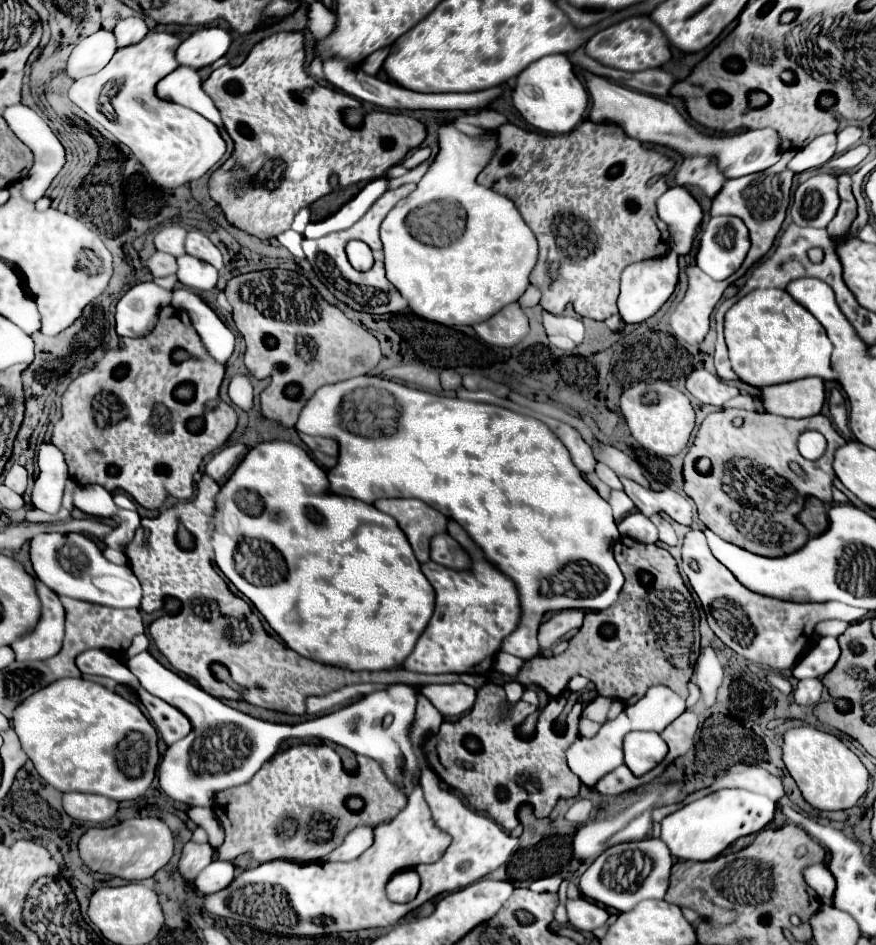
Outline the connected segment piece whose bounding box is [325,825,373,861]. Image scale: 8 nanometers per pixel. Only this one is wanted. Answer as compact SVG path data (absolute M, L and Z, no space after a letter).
M355 827L335 851L331 851L325 861L351 861L357 859L367 847L373 845L373 827Z

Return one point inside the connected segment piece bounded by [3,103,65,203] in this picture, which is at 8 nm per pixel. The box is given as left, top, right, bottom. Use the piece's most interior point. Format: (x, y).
(49, 154)

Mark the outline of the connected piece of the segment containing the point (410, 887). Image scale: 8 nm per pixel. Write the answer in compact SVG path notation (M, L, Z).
M409 869L409 871L399 871L391 877L387 883L387 897L393 903L409 903L415 899L419 891L419 875Z

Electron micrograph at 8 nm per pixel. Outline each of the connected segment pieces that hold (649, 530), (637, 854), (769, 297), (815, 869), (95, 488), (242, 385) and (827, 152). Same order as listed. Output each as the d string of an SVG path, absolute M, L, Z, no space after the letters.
M631 513L619 523L619 533L641 543L657 543L657 527L641 513Z
M643 839L637 843L621 843L601 853L595 863L581 875L579 889L585 897L613 907L617 911L631 911L643 899L663 899L669 887L669 871L673 859L661 839Z
M755 289L747 293L745 297L741 297L725 313L725 343L729 347L729 361L733 371L739 375L741 381L753 387L787 383L787 381L795 381L803 377L833 379L833 371L829 365L833 345L823 325L783 289Z
M815 863L803 869L805 883L815 889L815 893L821 899L831 899L835 891L835 877L831 877L831 871L825 867L825 863Z
M83 485L75 489L75 507L95 517L109 517L109 491L101 485Z
M237 375L237 377L231 379L229 397L243 411L253 409L253 387L251 387L251 383L249 383L249 379L245 375Z
M821 135L813 139L805 149L797 151L797 155L789 161L789 169L793 173L803 173L807 169L819 169L835 155L835 135Z

